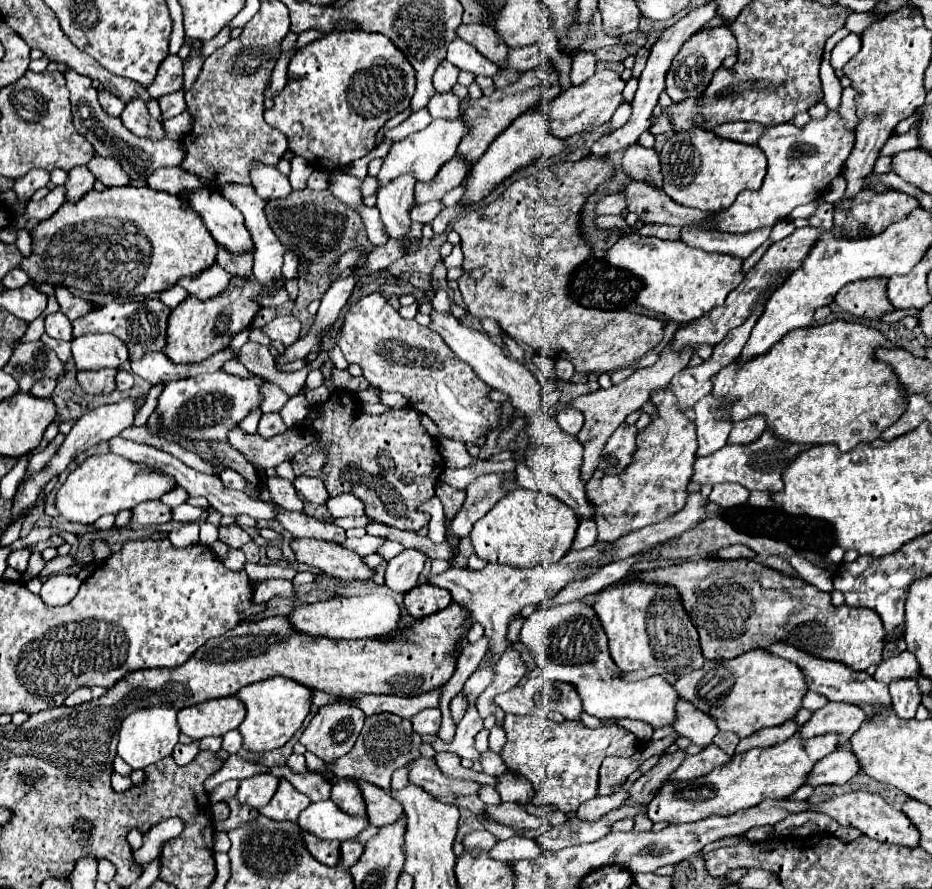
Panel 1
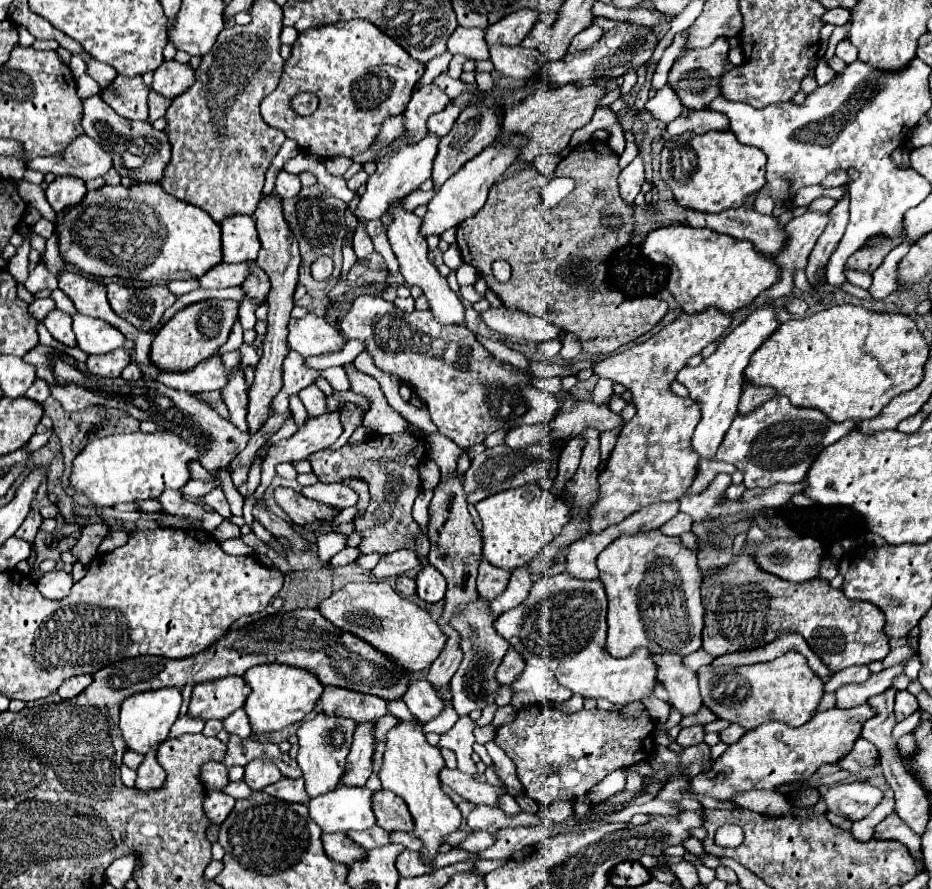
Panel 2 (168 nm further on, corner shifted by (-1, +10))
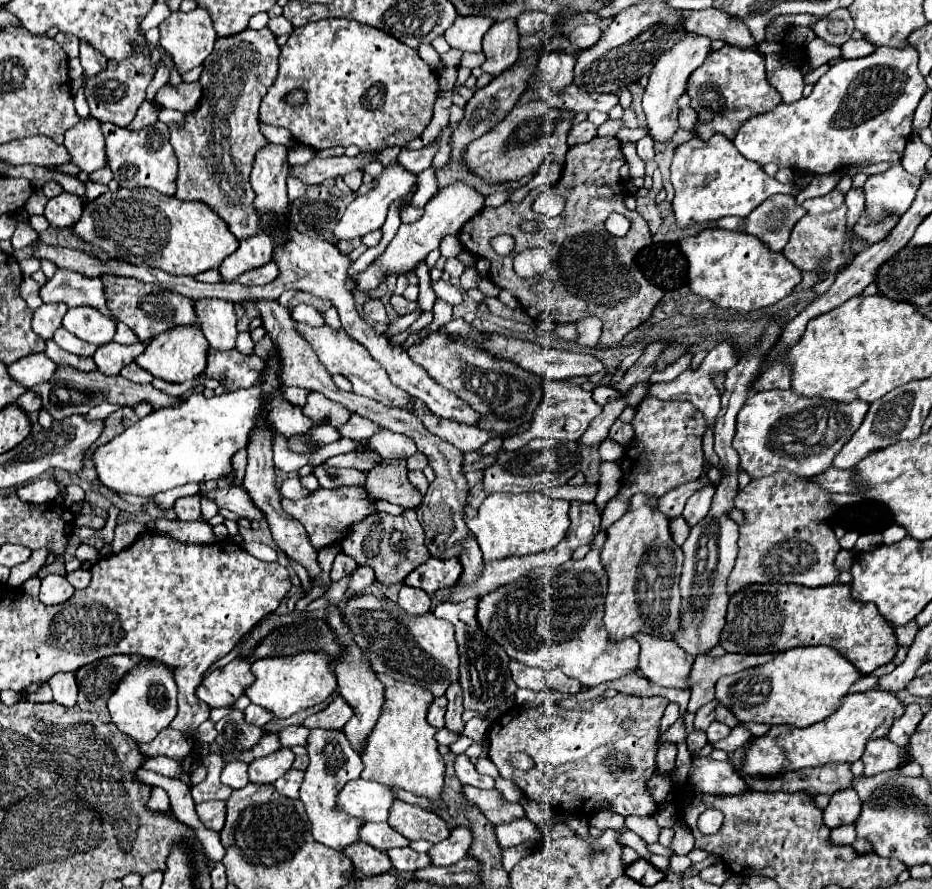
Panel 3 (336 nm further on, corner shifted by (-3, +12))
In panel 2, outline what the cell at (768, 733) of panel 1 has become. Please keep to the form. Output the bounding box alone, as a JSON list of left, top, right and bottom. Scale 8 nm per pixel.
[719,725,745,745]

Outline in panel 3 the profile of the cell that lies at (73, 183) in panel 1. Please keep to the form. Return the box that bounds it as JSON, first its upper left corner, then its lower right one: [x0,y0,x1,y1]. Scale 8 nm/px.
[43,193,83,229]

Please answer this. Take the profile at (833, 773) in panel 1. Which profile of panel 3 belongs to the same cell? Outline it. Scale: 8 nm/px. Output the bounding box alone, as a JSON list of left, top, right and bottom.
[863,739,901,775]

